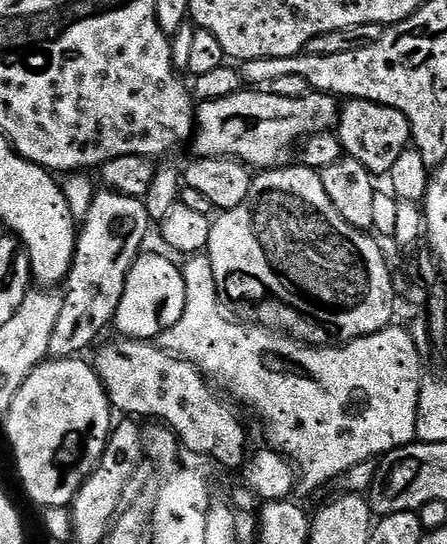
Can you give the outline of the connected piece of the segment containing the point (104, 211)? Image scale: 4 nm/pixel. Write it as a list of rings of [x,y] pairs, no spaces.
[[[102,189],[95,194],[90,212],[84,216],[86,225],[80,229],[78,244],[74,250],[74,264],[70,266],[68,284],[70,289],[66,292],[62,302],[60,321],[56,321],[56,329],[50,342],[50,355],[55,359],[69,359],[81,356],[102,335],[102,330],[113,324],[114,315],[121,307],[121,301],[126,289],[126,279],[138,256],[143,254],[146,243],[146,234],[150,231],[152,220],[150,208],[142,199],[133,199],[122,195],[118,191]]]

